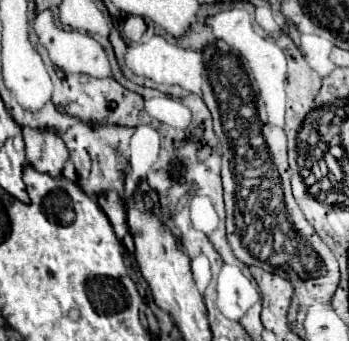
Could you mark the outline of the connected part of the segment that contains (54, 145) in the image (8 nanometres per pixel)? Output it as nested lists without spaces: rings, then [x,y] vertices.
[[[23,130],[27,164],[37,172],[45,172],[49,176],[61,178],[65,172],[65,162],[69,160],[67,146],[53,130]]]

